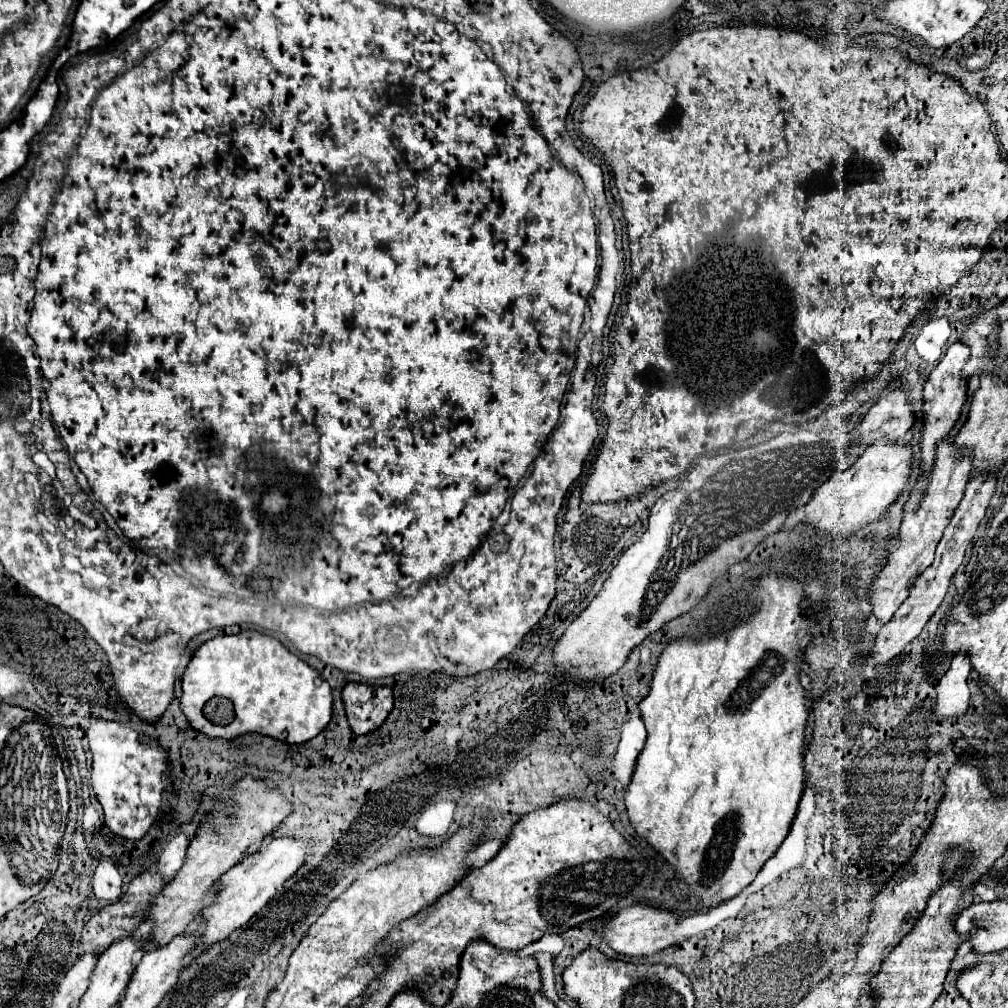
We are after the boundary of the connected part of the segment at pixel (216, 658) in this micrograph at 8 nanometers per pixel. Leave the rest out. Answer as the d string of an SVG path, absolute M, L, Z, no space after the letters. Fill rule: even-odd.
M245 630L235 636L211 638L195 652L183 674L181 710L195 730L213 738L231 740L247 732L259 732L289 744L299 744L315 738L329 724L333 694L327 680L313 666L289 652L277 638L257 630Z

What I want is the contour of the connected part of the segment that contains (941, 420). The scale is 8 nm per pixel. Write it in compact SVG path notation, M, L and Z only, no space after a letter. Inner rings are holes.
M955 342L947 348L947 354L941 358L941 362L935 366L935 370L929 374L925 388L923 388L923 418L925 418L925 428L923 428L923 438L921 438L921 464L919 468L931 468L933 466L933 456L935 456L935 444L939 440L943 440L951 428L955 426L955 422L961 416L961 408L967 404L969 398L969 384L967 380L961 376L963 366L969 362L971 358L971 350L967 344L963 342Z

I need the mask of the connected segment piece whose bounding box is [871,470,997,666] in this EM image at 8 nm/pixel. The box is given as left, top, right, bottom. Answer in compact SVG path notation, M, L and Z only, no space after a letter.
M987 470L987 472L977 472L971 476L971 480L967 482L967 488L965 488L965 496L961 500L961 504L957 506L949 526L945 528L943 532L943 538L941 542L937 544L937 552L935 552L935 560L933 564L917 578L917 584L911 588L911 594L909 598L897 608L897 612L893 614L893 618L879 630L877 634L877 640L871 648L871 654L873 654L873 662L879 666L879 664L887 664L891 662L895 656L899 656L903 652L903 648L919 636L919 632L925 628L927 620L933 616L933 612L939 608L939 604L943 602L945 598L945 592L951 584L951 578L953 574L957 572L957 568L961 566L963 562L963 556L965 556L965 550L969 546L969 542L973 540L975 536L975 530L979 526L979 522L983 520L985 516L985 510L989 506L989 500L993 498L995 494L995 486L997 486L997 472L995 470Z

